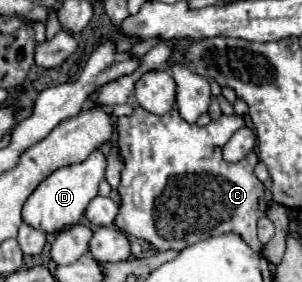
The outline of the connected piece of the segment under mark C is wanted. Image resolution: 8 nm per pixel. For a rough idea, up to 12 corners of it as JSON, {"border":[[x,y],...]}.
{"border":[[177,109],[119,117],[115,225],[159,251],[265,215],[257,161],[227,163],[245,121]]}

